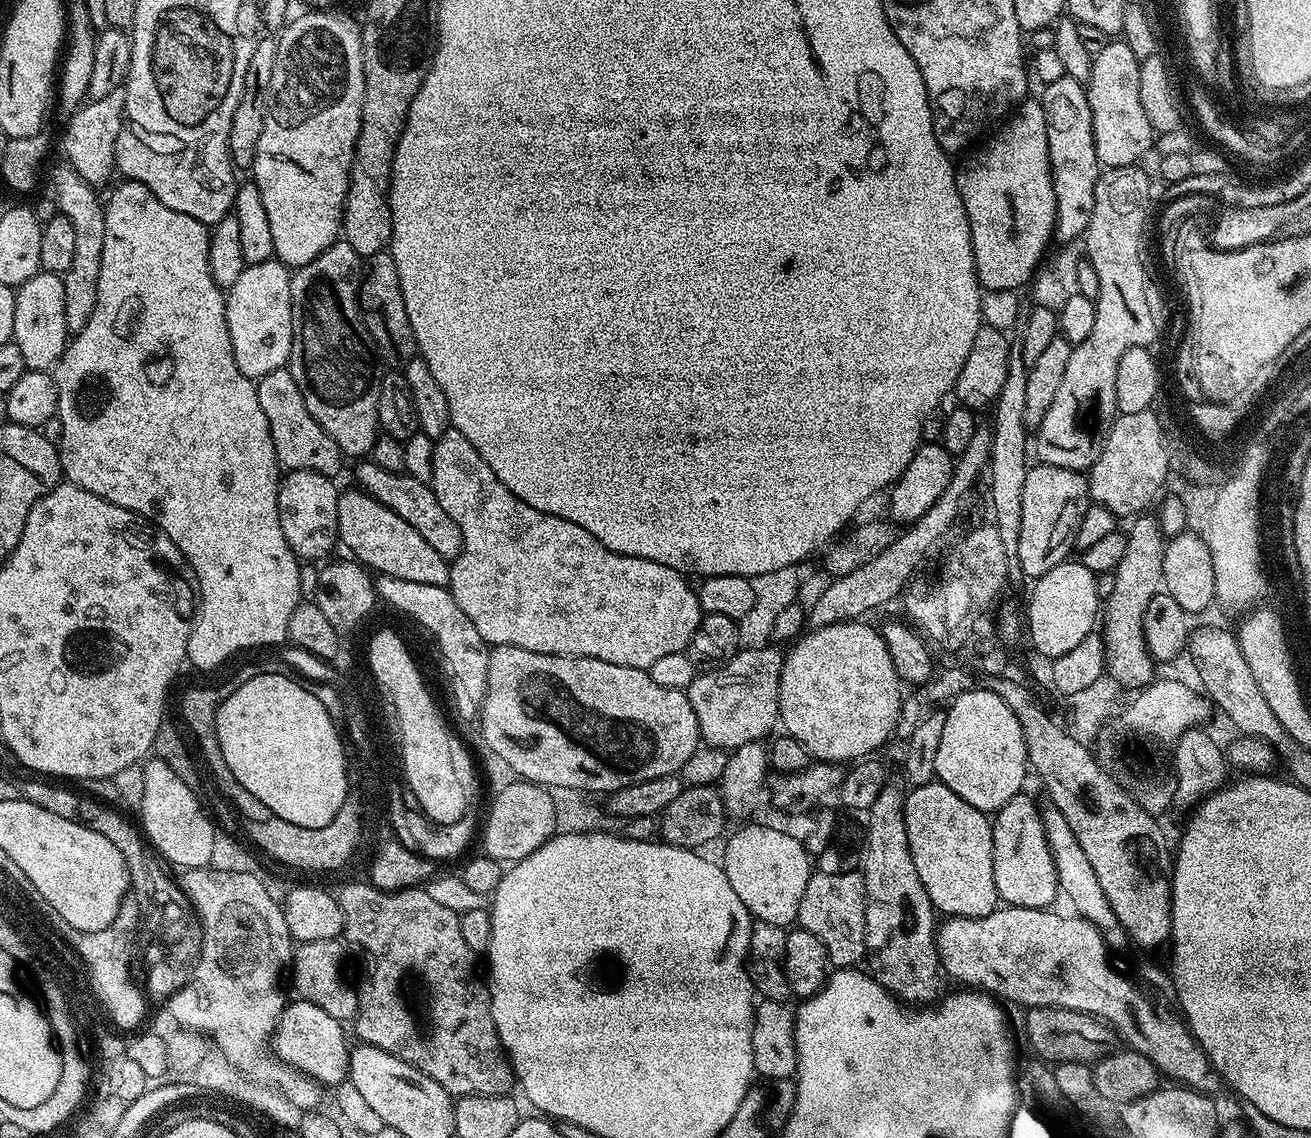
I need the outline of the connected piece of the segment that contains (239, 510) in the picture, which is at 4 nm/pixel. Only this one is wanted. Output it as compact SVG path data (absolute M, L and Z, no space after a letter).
M125 179L124 184L120 184L112 192L112 197L106 200L104 204L104 221L106 222L106 239L102 242L102 271L98 274L98 302L94 302L94 314L90 314L90 322L82 326L82 330L75 333L69 339L68 347L60 355L60 363L54 369L56 385L58 386L58 425L60 424L60 440L58 447L60 449L60 467L67 483L82 486L82 490L90 490L90 494L98 494L98 498L106 498L114 506L122 506L122 510L130 510L134 514L143 516L145 520L156 524L178 546L178 550L188 560L188 565L194 570L198 578L198 595L200 595L200 613L197 614L196 620L192 624L192 633L188 641L192 643L192 660L196 664L207 666L207 664L216 664L216 660L221 660L224 652L230 652L235 657L242 653L243 648L256 648L259 644L280 644L288 640L288 627L290 626L290 614L302 603L300 596L300 567L301 561L290 550L286 542L286 534L282 534L282 522L278 522L278 486L282 469L280 463L276 461L276 451L274 442L270 438L270 426L266 422L266 414L262 414L262 406L258 406L258 394L253 377L242 374L234 362L234 350L230 346L230 330L226 330L226 306L224 298L225 289L217 286L212 277L210 270L210 228L209 225L198 222L198 218L190 218L190 214L182 214L178 210L170 210L166 202L158 202L154 194L142 182L137 180Z

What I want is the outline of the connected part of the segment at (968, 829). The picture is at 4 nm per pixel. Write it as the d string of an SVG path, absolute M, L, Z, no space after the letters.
M933 782L915 785L905 795L906 838L910 842L910 858L914 858L914 870L926 886L926 894L937 913L949 916L985 916L998 906L994 886L994 834L989 813L970 806L950 786Z

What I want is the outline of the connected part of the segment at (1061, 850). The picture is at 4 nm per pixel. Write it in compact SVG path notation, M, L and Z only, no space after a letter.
M1051 806L1045 807L1042 815L1054 866L1058 870L1061 893L1065 897L1072 896L1072 904L1076 907L1073 908L1075 915L1086 918L1094 927L1100 929L1102 938L1113 953L1126 951L1130 948L1126 930L1118 922L1114 910L1110 910L1110 902L1106 902L1106 893L1102 891L1102 882L1098 882L1098 874L1094 874L1094 866L1090 866L1090 858L1086 858L1086 850L1082 850L1078 838L1074 838L1074 830L1070 830L1070 822L1062 818L1062 810Z

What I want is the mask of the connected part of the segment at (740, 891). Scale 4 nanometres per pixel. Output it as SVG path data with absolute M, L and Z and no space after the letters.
M752 824L740 826L740 829L727 837L728 845L724 848L724 860L722 867L726 878L730 878L730 886L734 886L734 894L742 898L742 906L756 920L770 922L774 926L787 929L789 926L797 923L796 915L798 906L802 902L802 894L806 890L806 882L814 871L814 865L811 864L810 853L806 847L805 841L796 836L791 836L788 832L783 832L780 828L767 828L764 824Z

